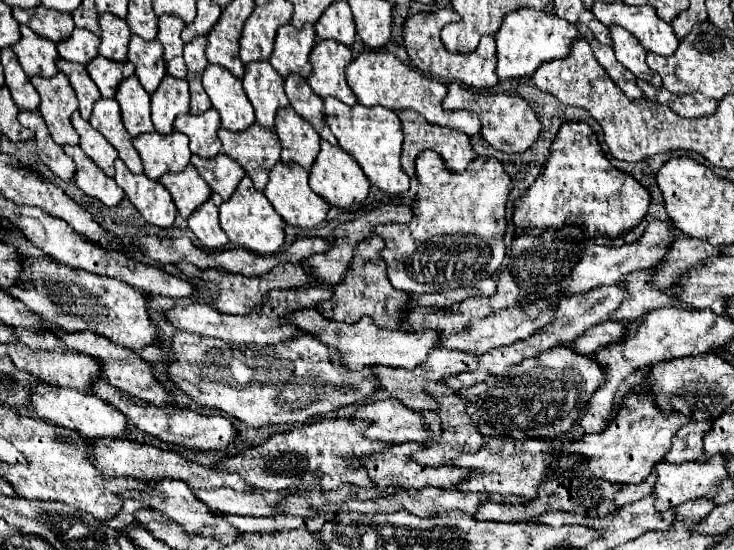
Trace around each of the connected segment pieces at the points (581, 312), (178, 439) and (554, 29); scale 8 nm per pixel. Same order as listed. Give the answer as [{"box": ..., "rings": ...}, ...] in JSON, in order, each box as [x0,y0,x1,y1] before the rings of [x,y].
[{"box":[478,284,628,376],"rings":[[[612,284],[612,286],[600,286],[600,288],[594,288],[592,292],[586,292],[586,294],[572,294],[572,296],[562,296],[558,300],[558,308],[552,316],[552,320],[542,328],[538,330],[534,336],[530,336],[528,340],[518,340],[516,344],[510,344],[510,346],[502,346],[502,348],[494,348],[492,352],[486,352],[482,358],[480,358],[480,364],[478,368],[484,368],[488,372],[488,376],[498,376],[502,372],[506,372],[510,366],[514,364],[520,364],[522,360],[526,358],[536,358],[540,356],[542,352],[554,348],[554,346],[562,346],[562,344],[570,344],[574,342],[578,336],[582,336],[588,328],[600,324],[600,322],[606,322],[612,318],[612,314],[618,310],[618,306],[628,298],[628,290],[620,284]]]},{"box":[92,380,238,450],"rings":[[[98,380],[94,384],[92,392],[98,398],[102,398],[104,402],[114,404],[130,420],[130,424],[134,424],[138,430],[152,434],[168,444],[178,444],[178,446],[186,446],[186,448],[194,448],[194,450],[226,450],[238,438],[238,430],[224,416],[202,416],[198,412],[180,408],[180,406],[172,406],[172,404],[156,408],[154,404],[148,404],[146,400],[128,396],[128,392],[120,392],[120,388],[112,388],[104,380]]]},{"box":[496,8,580,80],"rings":[[[528,8],[510,12],[508,16],[504,16],[500,32],[496,32],[496,46],[498,46],[496,76],[498,80],[524,78],[524,76],[534,74],[540,64],[566,56],[570,50],[570,42],[578,36],[580,32],[576,30],[576,26],[556,14],[546,14],[546,12],[528,10]]]}]

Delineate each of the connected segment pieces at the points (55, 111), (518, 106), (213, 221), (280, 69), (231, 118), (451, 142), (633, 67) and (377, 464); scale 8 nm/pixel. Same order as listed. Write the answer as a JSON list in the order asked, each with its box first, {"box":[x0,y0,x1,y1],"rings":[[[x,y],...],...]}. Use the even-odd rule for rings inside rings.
[{"box":[30,72,78,146],"rings":[[[58,72],[54,78],[32,76],[30,80],[40,94],[38,112],[42,114],[54,142],[60,146],[78,144],[76,130],[70,124],[72,112],[78,110],[78,98],[68,78],[62,72]]]},{"box":[442,82,540,152],"rings":[[[452,82],[448,86],[448,94],[442,101],[442,107],[446,110],[472,110],[478,114],[480,122],[482,122],[482,138],[496,150],[502,152],[524,152],[526,148],[530,148],[534,144],[534,140],[540,134],[540,122],[534,114],[534,110],[530,108],[530,104],[518,96],[508,96],[508,94],[484,94],[484,92],[472,92],[464,86],[460,86],[457,82]],[[456,86],[456,88],[454,88]],[[474,96],[478,96],[480,100],[474,100]]]},{"box":[188,194,228,250],"rings":[[[212,194],[188,218],[190,230],[196,234],[196,238],[202,242],[202,246],[208,250],[222,250],[228,244],[228,238],[218,224],[218,206],[220,204],[222,204],[222,198],[218,194]]]},{"box":[270,24,316,78],"rings":[[[284,24],[276,34],[270,64],[282,78],[292,72],[307,78],[312,71],[309,54],[314,44],[316,32],[312,24],[304,24],[302,30],[296,30],[292,24]]]},{"box":[202,64,254,132],"rings":[[[208,64],[202,74],[202,84],[212,100],[212,106],[220,112],[222,128],[240,132],[254,124],[254,108],[246,100],[240,78],[232,76],[226,68]]]},{"box":[398,110,476,178],"rings":[[[400,110],[398,112],[398,118],[402,122],[402,132],[404,132],[404,146],[402,146],[402,168],[404,172],[414,178],[416,170],[414,170],[414,160],[416,156],[422,152],[422,150],[434,150],[438,152],[446,166],[454,172],[462,172],[470,162],[472,158],[476,158],[472,146],[470,146],[470,138],[464,134],[464,132],[456,132],[456,130],[448,130],[448,128],[438,128],[438,126],[432,126],[428,124],[418,112],[414,110]]]},{"box":[608,26,662,86],"rings":[[[608,26],[608,30],[618,62],[622,62],[636,78],[642,78],[654,86],[662,86],[660,76],[652,72],[646,64],[646,50],[642,48],[642,44],[630,32],[624,32],[624,28],[620,26]]]},{"box":[360,442,469,490],"rings":[[[416,442],[396,444],[396,446],[392,446],[390,450],[386,450],[382,454],[366,456],[366,460],[360,460],[360,466],[364,466],[368,470],[368,476],[376,482],[377,489],[383,489],[388,486],[399,486],[403,489],[415,488],[416,490],[423,489],[427,486],[449,488],[456,486],[468,476],[469,471],[466,469],[454,466],[432,468],[415,462],[412,460],[412,454],[414,452],[420,452],[420,450],[424,450],[424,446],[422,444],[416,444]]]}]

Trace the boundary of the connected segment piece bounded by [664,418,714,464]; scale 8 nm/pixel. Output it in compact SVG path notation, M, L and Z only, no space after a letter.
M714 418L708 420L700 420L700 422L690 422L686 426L682 426L676 436L672 438L672 452L668 452L668 456L664 456L666 462L672 464L682 464L682 462L700 462L704 456L704 448L702 448L702 438L706 432L710 432Z

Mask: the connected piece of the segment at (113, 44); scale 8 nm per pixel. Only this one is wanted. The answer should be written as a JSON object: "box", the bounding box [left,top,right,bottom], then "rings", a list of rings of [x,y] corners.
{"box":[98,14,132,62],"rings":[[[102,14],[100,16],[100,28],[102,28],[102,34],[100,34],[98,54],[108,58],[108,60],[124,62],[128,40],[132,34],[126,20],[118,18],[114,14]]]}

